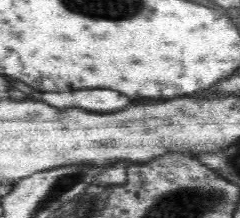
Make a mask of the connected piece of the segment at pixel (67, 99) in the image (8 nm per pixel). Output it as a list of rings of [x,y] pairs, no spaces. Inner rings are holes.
[[[93,88],[93,90],[77,90],[77,92],[33,92],[27,96],[55,104],[57,108],[85,108],[91,112],[113,112],[131,104],[131,100],[109,88]]]

